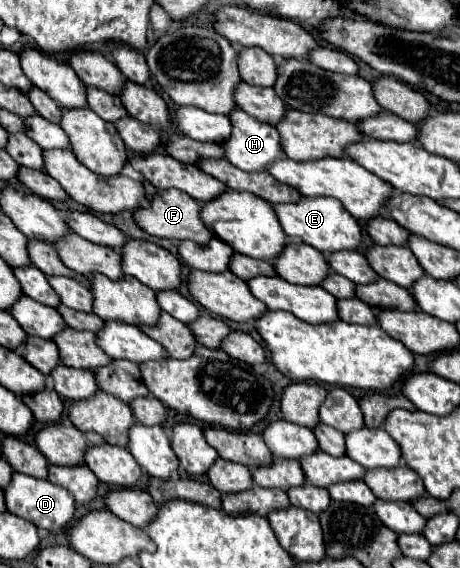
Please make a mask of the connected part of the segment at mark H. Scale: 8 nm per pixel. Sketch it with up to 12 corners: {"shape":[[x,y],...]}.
{"shape":[[243,110],[229,114],[225,158],[261,172],[285,158],[279,134]]}

